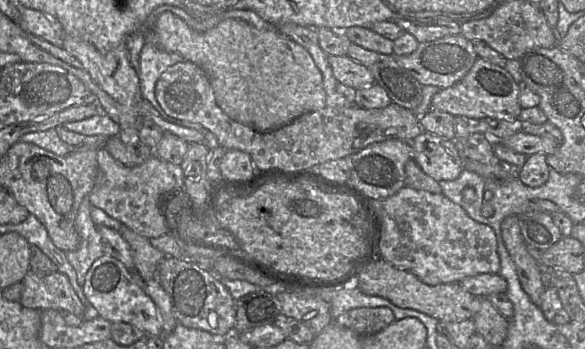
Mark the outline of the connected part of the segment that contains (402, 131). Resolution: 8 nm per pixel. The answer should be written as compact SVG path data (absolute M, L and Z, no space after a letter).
M184 60L168 67L159 77L155 86L155 95L163 111L178 120L197 123L212 138L215 144L225 150L239 150L250 155L256 169L278 167L284 170L316 168L321 163L350 157L364 147L388 139L412 141L423 132L419 118L407 108L391 103L385 108L365 109L356 105L326 106L320 110L305 113L289 124L269 132L259 132L250 126L231 119L217 104L213 88L207 74L198 65Z

